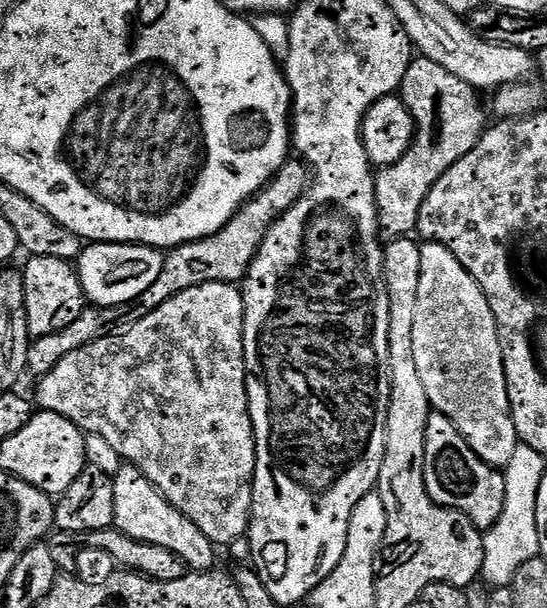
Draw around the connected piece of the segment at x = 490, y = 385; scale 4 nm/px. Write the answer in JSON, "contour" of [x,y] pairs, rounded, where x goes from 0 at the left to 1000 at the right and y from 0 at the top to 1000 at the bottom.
{"contour":[[[797,396],[779,398],[770,408],[770,465],[762,465],[762,518],[755,525],[755,592],[761,610],[790,674],[823,689],[872,750],[907,768],[925,768],[931,755],[938,755],[938,742],[945,742],[952,730],[934,688],[920,576],[909,525],[894,505],[894,492],[865,452],[857,452],[857,446],[835,433],[835,419],[828,419],[828,413]]]}

